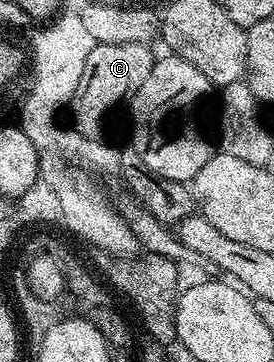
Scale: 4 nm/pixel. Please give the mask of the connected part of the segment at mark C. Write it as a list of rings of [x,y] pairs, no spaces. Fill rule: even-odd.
[[[96,43],[89,57],[85,61],[85,73],[79,82],[79,90],[75,95],[75,123],[74,130],[87,138],[102,140],[104,138],[103,130],[111,123],[111,118],[115,115],[115,110],[126,101],[127,98],[138,96],[141,85],[145,85],[145,77],[153,69],[157,58],[156,52],[151,52],[152,48],[145,43],[126,43],[125,45],[105,45]]]

